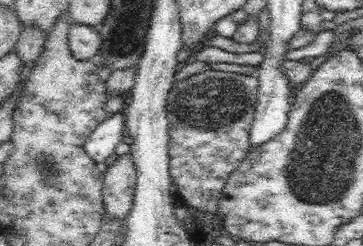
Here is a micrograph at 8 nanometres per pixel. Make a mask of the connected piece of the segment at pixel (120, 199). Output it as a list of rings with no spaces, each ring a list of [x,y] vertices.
[[[130,153],[119,156],[104,174],[102,201],[105,215],[126,223],[131,211],[137,174]]]

